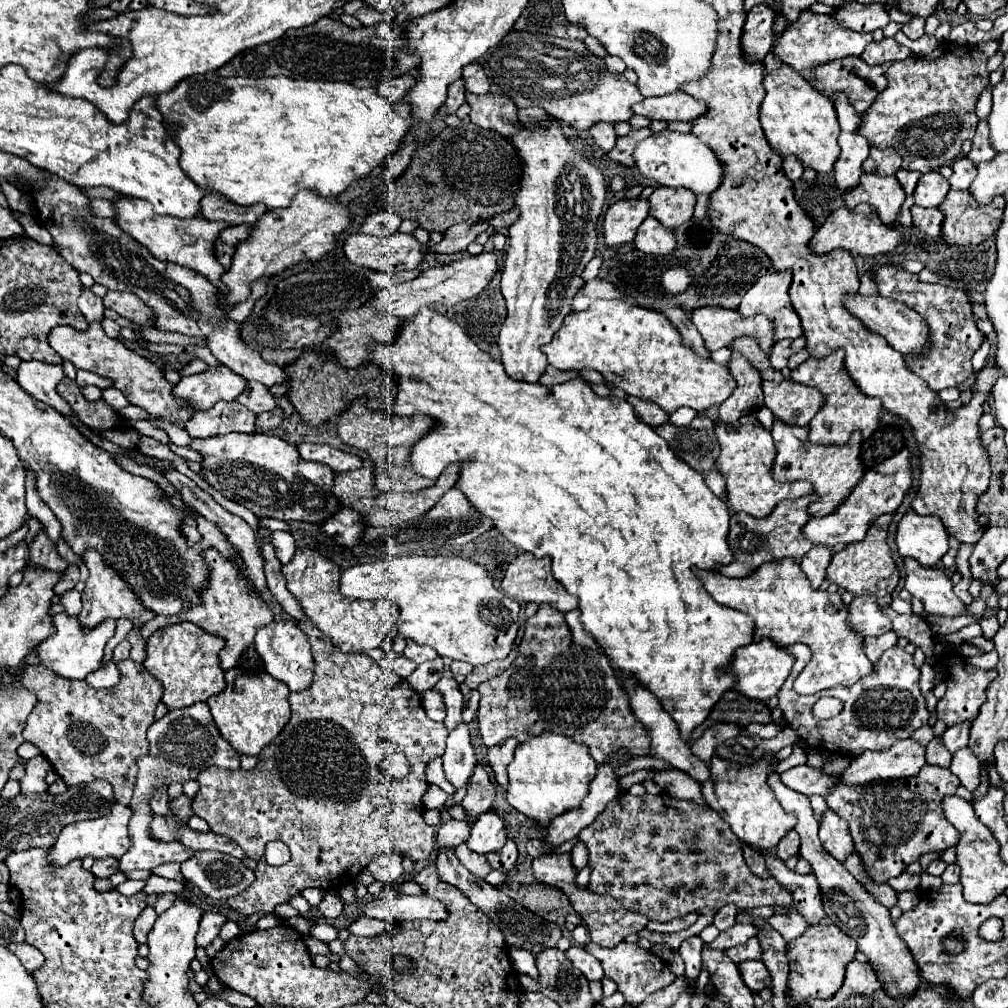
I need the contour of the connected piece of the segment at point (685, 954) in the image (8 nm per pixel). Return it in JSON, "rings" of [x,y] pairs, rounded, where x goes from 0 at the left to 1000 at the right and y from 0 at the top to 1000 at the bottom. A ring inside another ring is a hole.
{"rings":[[[685,930],[685,932],[681,932],[681,934],[675,938],[675,941],[673,941],[675,949],[677,949],[679,955],[681,955],[681,965],[679,965],[679,969],[681,969],[681,975],[683,975],[683,977],[688,977],[688,973],[690,973],[692,967],[694,967],[694,961],[696,961],[696,953],[694,953],[696,938],[698,938],[698,936],[696,936],[694,930]]]}

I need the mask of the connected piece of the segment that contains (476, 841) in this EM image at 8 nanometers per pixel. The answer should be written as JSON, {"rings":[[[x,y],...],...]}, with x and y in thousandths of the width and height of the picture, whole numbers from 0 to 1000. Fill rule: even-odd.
{"rings":[[[490,805],[478,807],[474,811],[474,814],[468,818],[468,826],[466,826],[466,844],[482,848],[482,846],[490,846],[496,844],[502,836],[502,818],[500,813],[496,809],[492,809]]]}

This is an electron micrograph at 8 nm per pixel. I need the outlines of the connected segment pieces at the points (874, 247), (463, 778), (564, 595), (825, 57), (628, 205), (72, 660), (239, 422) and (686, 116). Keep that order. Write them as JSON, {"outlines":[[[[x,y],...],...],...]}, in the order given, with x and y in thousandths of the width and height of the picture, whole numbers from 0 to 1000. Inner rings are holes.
{"outlines":[[[[851,203],[849,207],[839,207],[839,205],[833,205],[831,209],[827,209],[819,219],[817,223],[808,231],[806,239],[804,239],[804,247],[808,251],[821,251],[825,247],[839,247],[839,249],[845,249],[845,251],[851,251],[851,253],[875,253],[875,251],[883,251],[887,249],[895,239],[895,231],[891,231],[887,225],[883,223],[877,223],[873,217],[871,217],[871,211],[869,207],[865,207],[863,203]]],[[[456,717],[442,735],[442,747],[438,751],[442,773],[452,781],[462,781],[464,773],[472,761],[470,741],[466,737],[466,727],[462,717]]],[[[518,549],[514,551],[508,561],[504,561],[504,566],[498,574],[498,584],[500,588],[504,588],[506,592],[510,594],[516,594],[516,596],[530,596],[530,598],[546,598],[548,602],[552,602],[554,606],[558,608],[563,608],[567,604],[573,602],[573,596],[569,590],[563,590],[563,586],[548,572],[548,566],[546,566],[546,561],[548,561],[548,555],[546,553],[538,553],[538,555],[532,555],[528,549]]],[[[800,11],[794,15],[790,23],[784,23],[784,27],[768,43],[768,53],[778,64],[784,64],[786,68],[798,72],[808,68],[810,64],[817,64],[819,61],[827,61],[843,55],[853,57],[861,43],[865,43],[865,33],[849,33],[845,29],[835,29],[835,25],[829,25],[825,17]]],[[[615,197],[601,209],[599,239],[601,243],[617,243],[629,237],[639,215],[645,213],[643,197]]],[[[60,608],[60,610],[54,610],[54,622],[56,622],[56,628],[52,632],[48,632],[48,636],[42,636],[38,640],[40,642],[38,650],[40,650],[40,656],[44,662],[52,664],[54,668],[58,668],[65,674],[85,674],[85,670],[99,664],[101,652],[103,652],[103,642],[115,626],[115,616],[103,616],[103,620],[95,620],[95,624],[89,624],[87,628],[83,628],[83,624],[79,624],[77,612]]],[[[216,398],[206,408],[194,408],[185,418],[185,428],[192,436],[204,436],[224,430],[250,430],[254,412],[236,398]]],[[[679,90],[657,96],[643,96],[631,102],[627,108],[631,114],[655,120],[688,120],[690,116],[696,116],[702,110],[698,100],[692,100],[681,94]]]]}

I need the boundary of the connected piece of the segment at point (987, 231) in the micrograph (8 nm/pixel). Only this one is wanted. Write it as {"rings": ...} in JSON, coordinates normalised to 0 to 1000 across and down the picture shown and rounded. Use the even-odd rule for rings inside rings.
{"rings":[[[942,188],[938,197],[935,199],[935,203],[931,205],[937,211],[935,237],[942,243],[972,243],[976,237],[984,235],[988,231],[988,227],[992,225],[994,213],[996,213],[996,203],[998,203],[996,195],[986,195],[984,201],[980,201],[980,203],[968,203],[968,199],[964,199],[964,193],[960,189]]]}

